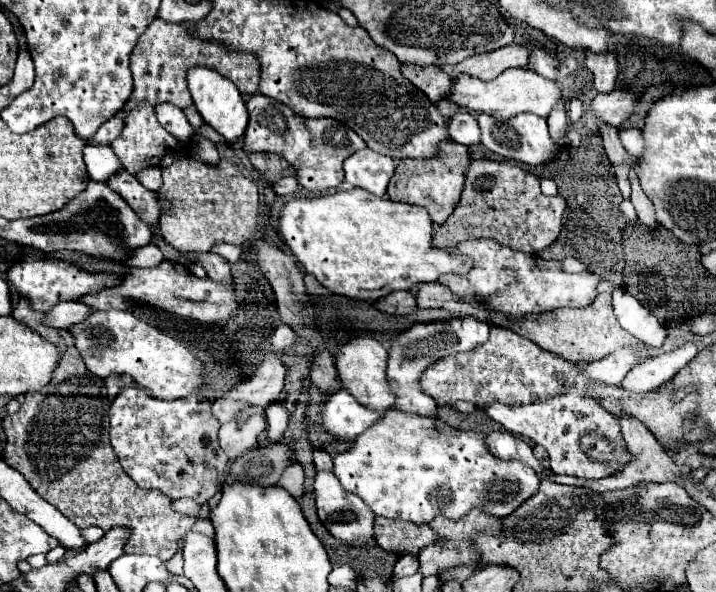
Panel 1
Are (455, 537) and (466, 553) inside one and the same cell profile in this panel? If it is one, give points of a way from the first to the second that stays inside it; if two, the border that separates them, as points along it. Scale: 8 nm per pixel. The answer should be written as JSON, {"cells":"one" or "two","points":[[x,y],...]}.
{"cells":"one","points":[[462,545]]}

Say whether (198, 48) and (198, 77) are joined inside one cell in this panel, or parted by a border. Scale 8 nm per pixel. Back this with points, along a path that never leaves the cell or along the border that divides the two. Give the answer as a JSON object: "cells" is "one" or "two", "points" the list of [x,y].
{"cells":"two","points":[[193,104],[193,99],[188,89],[187,76],[188,71],[194,67],[202,66],[216,70],[222,77],[234,83],[242,94]]}

